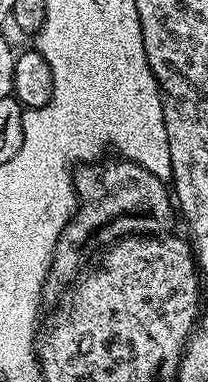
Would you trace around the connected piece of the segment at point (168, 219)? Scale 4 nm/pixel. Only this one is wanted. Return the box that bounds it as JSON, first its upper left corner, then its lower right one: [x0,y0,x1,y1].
[47,159,175,290]

